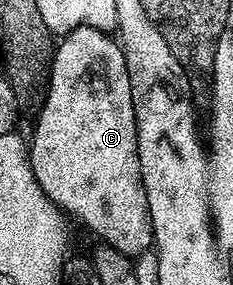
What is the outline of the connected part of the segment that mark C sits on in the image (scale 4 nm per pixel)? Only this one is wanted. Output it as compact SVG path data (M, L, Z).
M85 25L83 27L73 27L67 35L63 36L55 44L52 62L50 64L50 74L46 94L38 108L40 116L36 119L36 128L32 131L32 144L29 142L26 147L26 157L34 169L34 177L38 185L42 185L42 193L46 193L48 200L54 204L62 205L63 210L69 216L77 215L90 230L97 236L97 240L109 243L114 249L118 249L122 254L129 257L137 257L144 250L153 246L152 218L148 212L148 202L146 201L146 189L142 181L140 172L140 158L138 157L138 137L136 136L136 114L134 113L134 101L132 100L132 86L130 77L126 69L124 60L124 48L120 46L115 38L107 35L107 30L96 25Z

